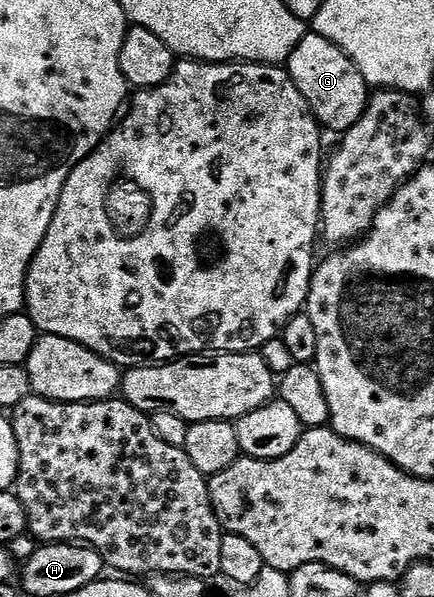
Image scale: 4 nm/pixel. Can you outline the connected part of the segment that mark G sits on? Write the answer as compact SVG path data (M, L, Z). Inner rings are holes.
M313 31L307 33L290 52L286 70L321 126L345 131L361 115L367 98L363 79L351 60L330 40Z

